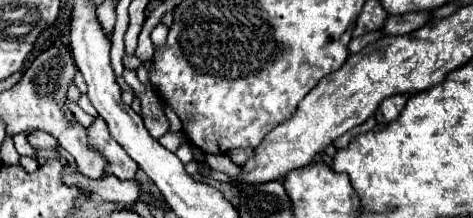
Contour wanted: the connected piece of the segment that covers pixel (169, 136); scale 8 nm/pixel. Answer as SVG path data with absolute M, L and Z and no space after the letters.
M166 132L166 134L160 138L160 144L164 144L164 148L168 148L170 152L176 152L176 148L180 146L180 142L182 142L182 140L186 140L182 132L178 132L178 134Z

